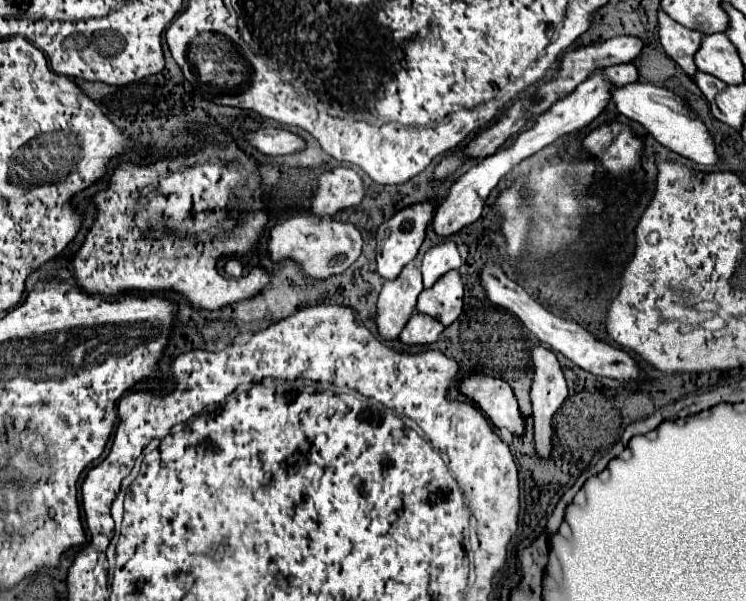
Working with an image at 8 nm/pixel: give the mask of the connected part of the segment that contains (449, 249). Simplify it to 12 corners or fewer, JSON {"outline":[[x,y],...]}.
{"outline":[[435,243],[421,263],[423,285],[461,267],[457,243]]}

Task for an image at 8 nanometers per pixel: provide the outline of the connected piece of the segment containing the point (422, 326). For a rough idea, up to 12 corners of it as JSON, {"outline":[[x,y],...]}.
{"outline":[[413,313],[399,339],[405,345],[435,343],[445,327]]}

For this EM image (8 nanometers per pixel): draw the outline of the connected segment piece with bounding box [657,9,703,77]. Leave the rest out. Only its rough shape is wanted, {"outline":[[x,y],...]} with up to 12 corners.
{"outline":[[659,9],[665,53],[689,77],[703,35]]}

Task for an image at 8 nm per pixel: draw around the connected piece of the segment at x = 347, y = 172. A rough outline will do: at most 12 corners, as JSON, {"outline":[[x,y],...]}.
{"outline":[[335,167],[319,177],[311,211],[319,217],[365,197],[357,171]]}

